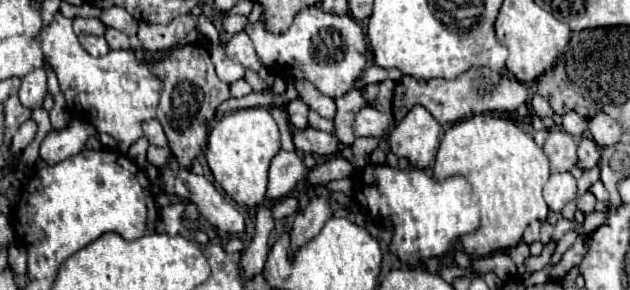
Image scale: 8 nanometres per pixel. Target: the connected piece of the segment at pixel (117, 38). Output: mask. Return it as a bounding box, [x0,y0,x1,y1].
[109,28,131,50]

